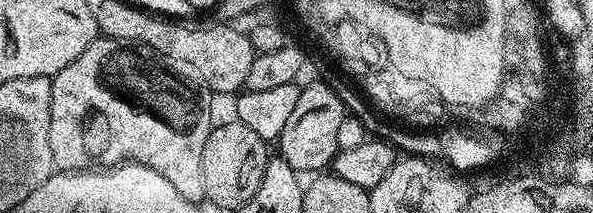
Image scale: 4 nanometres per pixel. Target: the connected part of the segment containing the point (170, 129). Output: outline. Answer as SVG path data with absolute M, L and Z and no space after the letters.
M98 35L79 59L71 59L63 71L51 78L51 151L54 162L61 167L81 167L85 157L89 161L101 161L97 163L136 159L152 165L178 187L200 186L203 181L203 147L207 147L207 139L215 124L213 105L209 101L200 101L196 91L188 89L168 68L172 69L154 49L138 45L136 41Z

